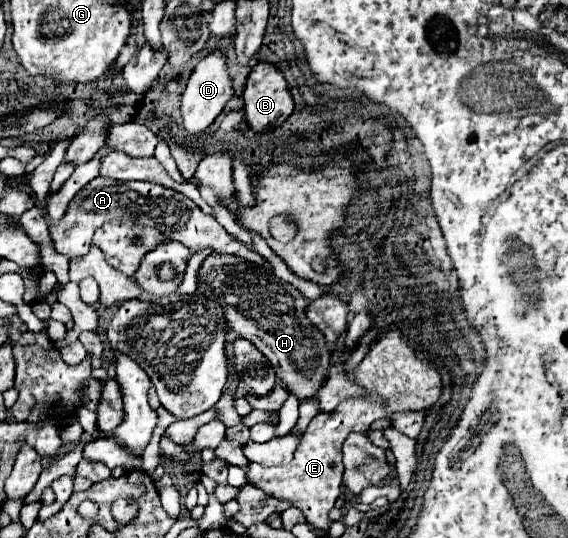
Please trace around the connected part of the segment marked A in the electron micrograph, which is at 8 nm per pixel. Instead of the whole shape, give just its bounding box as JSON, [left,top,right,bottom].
[49,176,267,264]

